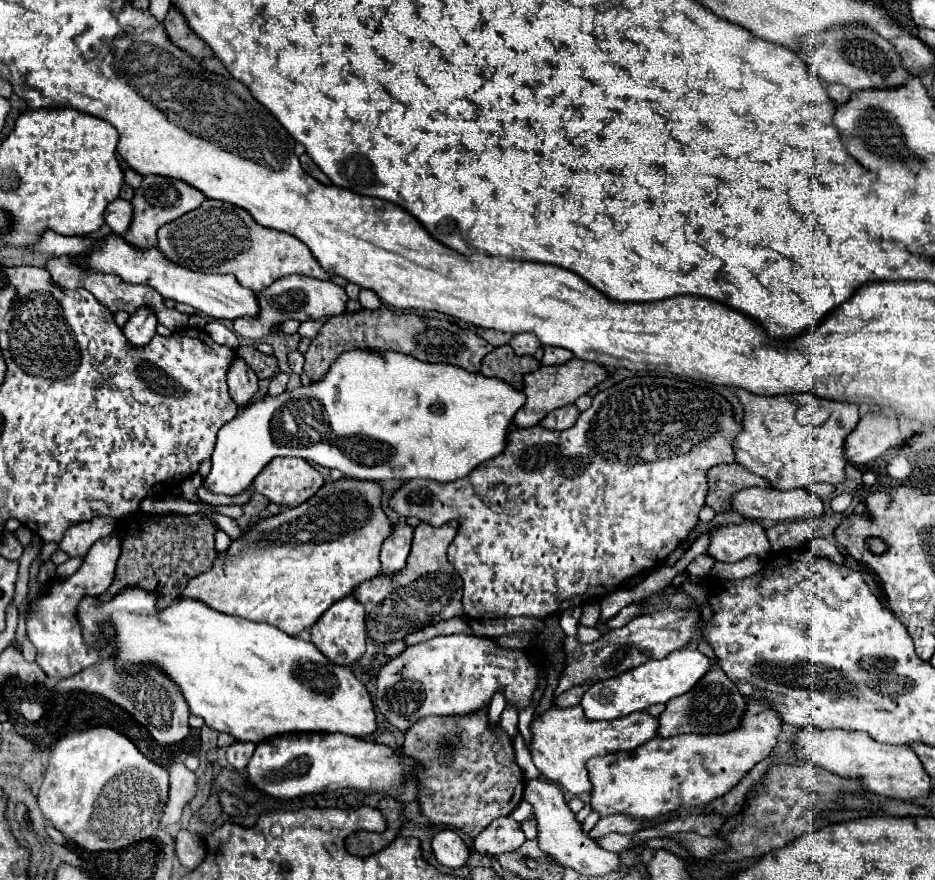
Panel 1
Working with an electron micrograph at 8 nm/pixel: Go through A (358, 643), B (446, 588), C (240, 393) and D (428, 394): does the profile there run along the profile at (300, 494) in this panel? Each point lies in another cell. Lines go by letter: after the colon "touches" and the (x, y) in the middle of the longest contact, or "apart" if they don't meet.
A: apart
B: apart
C: apart
D: touches (280, 456)

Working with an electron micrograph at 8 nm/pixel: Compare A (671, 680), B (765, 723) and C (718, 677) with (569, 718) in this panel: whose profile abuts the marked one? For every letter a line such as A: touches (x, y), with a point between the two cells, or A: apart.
A: touches (608, 720)
B: touches (610, 753)
C: touches (657, 726)

